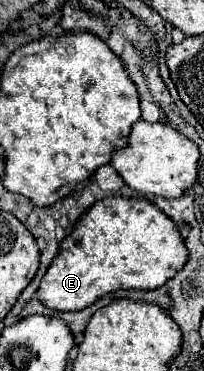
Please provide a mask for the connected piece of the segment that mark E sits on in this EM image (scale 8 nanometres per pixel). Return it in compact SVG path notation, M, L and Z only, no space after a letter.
M106 197L94 203L78 221L78 227L60 243L60 253L54 257L46 275L42 277L38 299L56 311L80 311L90 307L100 297L120 289L158 289L172 279L188 261L188 249L176 223L168 219L156 205L138 197Z

